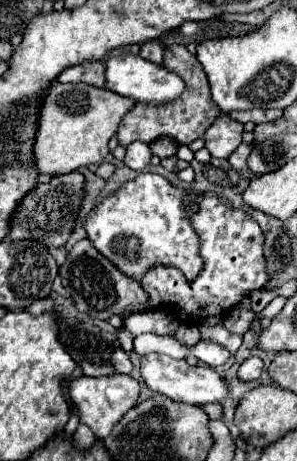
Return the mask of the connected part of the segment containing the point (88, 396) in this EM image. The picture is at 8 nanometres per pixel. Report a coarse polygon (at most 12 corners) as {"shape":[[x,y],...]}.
{"shape":[[126,374],[78,376],[68,398],[98,440],[136,406]]}

